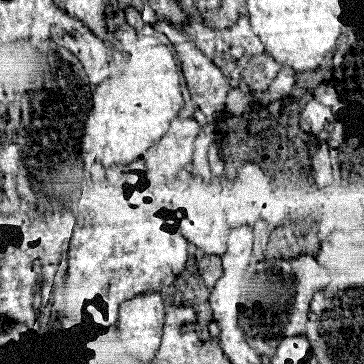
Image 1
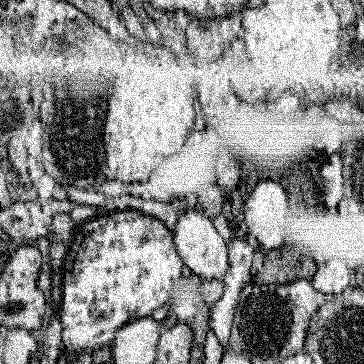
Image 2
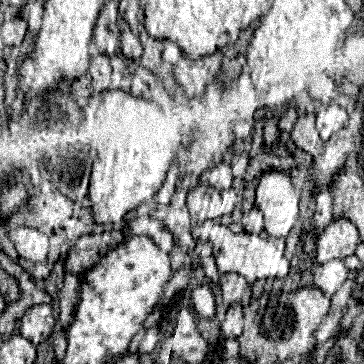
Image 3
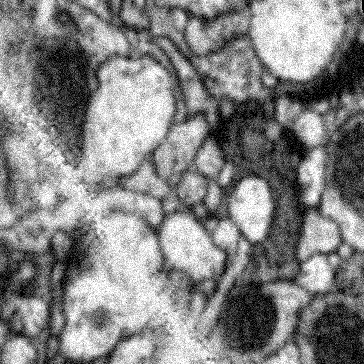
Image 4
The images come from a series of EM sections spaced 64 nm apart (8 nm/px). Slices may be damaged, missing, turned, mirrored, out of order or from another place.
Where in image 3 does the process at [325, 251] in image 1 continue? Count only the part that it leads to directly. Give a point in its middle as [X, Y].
[329, 278]

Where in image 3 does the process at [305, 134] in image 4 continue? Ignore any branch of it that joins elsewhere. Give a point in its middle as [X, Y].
[333, 119]

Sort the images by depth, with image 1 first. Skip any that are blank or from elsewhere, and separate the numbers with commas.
1, 2, 4, 3

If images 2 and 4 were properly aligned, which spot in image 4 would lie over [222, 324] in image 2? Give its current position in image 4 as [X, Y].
[202, 318]

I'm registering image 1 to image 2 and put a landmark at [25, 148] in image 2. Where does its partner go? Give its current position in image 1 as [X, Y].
[1, 166]

